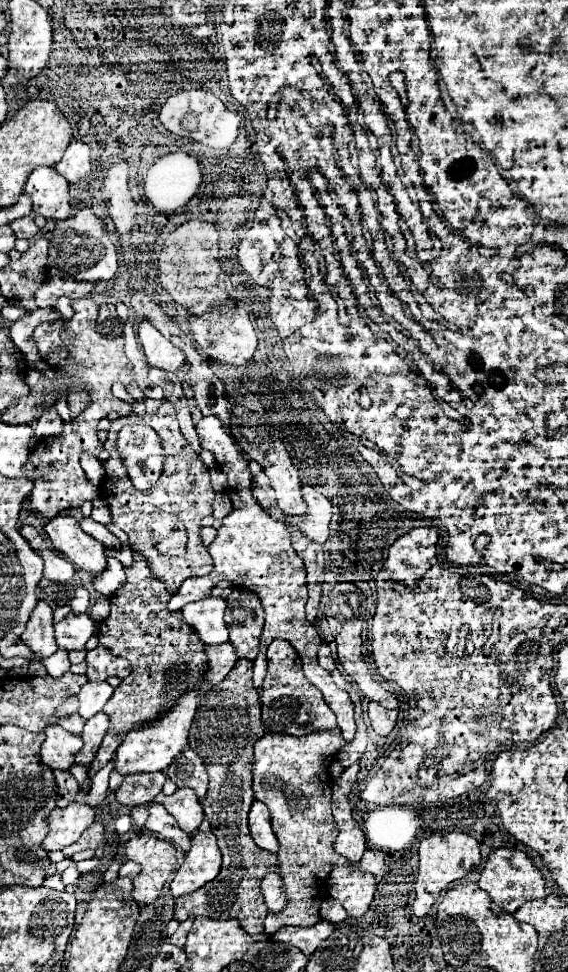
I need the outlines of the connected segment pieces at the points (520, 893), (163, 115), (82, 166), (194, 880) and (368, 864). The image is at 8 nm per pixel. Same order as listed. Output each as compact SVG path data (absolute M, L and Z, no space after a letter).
M515 848L493 850L485 862L485 870L483 870L477 884L479 884L479 888L483 888L491 896L491 900L501 910L511 912L511 914L529 900L545 898L545 888L547 888L547 882L545 882L541 870L535 866L533 858L521 850L515 850Z
M201 88L181 90L181 92L171 94L165 100L165 104L159 108L159 120L171 134L191 138L209 148L227 148L235 142L235 138L239 134L237 112L229 110L213 92L201 90Z
M73 140L63 156L63 160L55 166L59 174L63 174L71 184L83 180L91 172L91 152L89 146L81 140Z
M197 832L191 838L191 850L185 854L183 864L175 872L171 882L171 894L175 898L191 894L197 888L211 882L221 868L221 852L217 838L211 832Z
M365 852L363 854L363 858L361 858L361 862L359 862L359 868L363 870L363 872L373 872L375 876L377 876L377 872L381 870L381 866L383 866L383 854L381 852Z

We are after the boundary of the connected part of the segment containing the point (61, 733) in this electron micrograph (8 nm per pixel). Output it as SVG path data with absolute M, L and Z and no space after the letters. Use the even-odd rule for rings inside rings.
M59 724L45 728L45 742L41 746L41 760L51 770L69 770L75 762L75 754L83 748L83 740L77 734L63 730Z

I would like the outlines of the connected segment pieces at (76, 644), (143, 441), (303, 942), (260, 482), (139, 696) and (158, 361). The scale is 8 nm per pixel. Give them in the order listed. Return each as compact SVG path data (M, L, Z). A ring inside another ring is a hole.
M67 614L63 620L55 624L57 646L65 648L67 652L83 650L93 630L95 628L89 614Z
M123 426L117 434L121 462L127 468L129 480L140 491L152 488L160 478L164 462L162 450L159 434L149 426ZM141 462L149 470L143 470Z
M321 920L321 922L317 922L315 926L309 926L309 928L291 928L291 926L281 928L271 938L275 942L295 946L305 956L309 956L325 938L329 938L331 930L333 930L333 924L327 922L327 920Z
M261 474L261 476L255 480L255 484L253 484L253 496L259 500L259 504L261 504L263 508L266 508L267 513L272 518L275 518L275 520L285 516L277 505L273 488L271 488L271 484L269 484L269 480L267 480L265 474Z
M135 554L133 564L125 568L125 572L127 584L113 594L111 614L99 624L99 644L111 654L127 658L133 666L133 672L115 688L115 694L103 708L111 724L101 742L97 758L89 768L89 774L103 768L115 756L127 730L139 722L149 722L151 718L167 712L177 698L175 690L183 690L183 686L187 686L191 678L199 678L199 674L203 674L203 666L207 666L207 658L203 654L205 644L183 622L181 614L167 610L171 594L165 590L163 582L153 578L145 558Z
M141 322L139 326L139 338L147 356L147 362L153 368L165 370L165 372L177 372L185 364L185 354L173 346L157 328L153 328L151 322Z

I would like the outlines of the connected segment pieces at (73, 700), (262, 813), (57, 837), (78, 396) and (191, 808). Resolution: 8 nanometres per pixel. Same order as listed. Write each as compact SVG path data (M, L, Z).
M67 696L67 698L65 698L65 700L61 700L61 704L57 706L55 716L57 716L57 718L65 718L65 716L69 716L69 714L77 712L75 708L77 708L77 696Z
M255 800L249 812L249 828L251 828L251 838L255 840L255 844L263 850L269 850L275 854L277 850L277 838L271 830L271 818L269 818L269 810L263 802Z
M73 802L67 808L55 808L49 818L49 834L43 840L47 852L63 850L65 846L77 842L85 828L95 820L95 810L85 802Z
M75 392L75 394L67 396L67 404L69 404L71 416L79 416L79 414L85 410L87 402L89 402L89 396L83 394L83 392Z
M177 788L177 792L171 796L159 794L155 800L167 808L167 812L177 820L179 828L187 834L195 832L203 822L201 802L191 788Z

